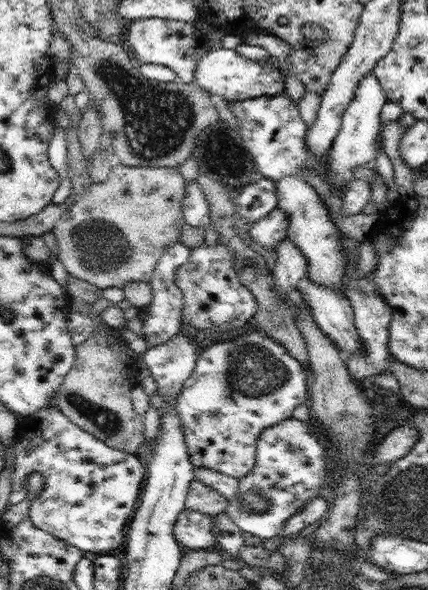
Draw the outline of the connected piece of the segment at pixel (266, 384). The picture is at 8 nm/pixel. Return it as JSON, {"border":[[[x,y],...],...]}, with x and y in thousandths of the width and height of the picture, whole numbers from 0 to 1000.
{"border":[[[610,559],[547,575],[519,575],[467,593],[456,627],[430,647],[409,688],[425,714],[439,775],[453,793],[477,792],[554,812],[570,810],[593,793],[607,734],[682,707],[682,698],[701,685],[717,685],[724,649],[727,639],[706,615],[687,608],[664,585]]]}

